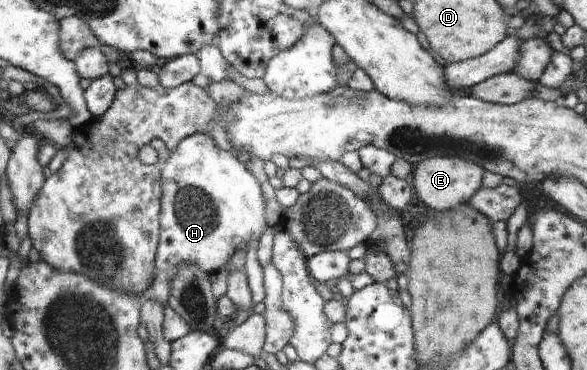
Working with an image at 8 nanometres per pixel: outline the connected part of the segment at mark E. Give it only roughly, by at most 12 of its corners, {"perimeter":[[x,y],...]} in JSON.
{"perimeter":[[458,156],[416,165],[415,200],[436,212],[468,203],[483,167]]}

